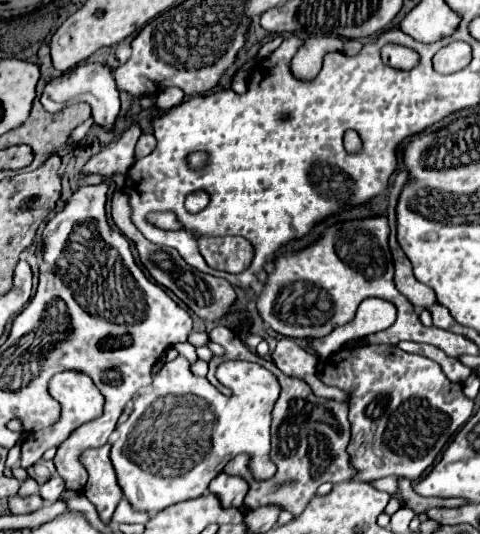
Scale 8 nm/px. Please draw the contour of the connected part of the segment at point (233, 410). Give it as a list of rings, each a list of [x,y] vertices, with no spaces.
[[[177,356],[175,360],[167,362],[153,378],[151,390],[135,398],[135,408],[129,420],[117,426],[119,438],[111,446],[111,462],[115,472],[119,474],[119,486],[123,490],[123,496],[135,510],[155,514],[171,504],[197,498],[203,492],[207,492],[207,484],[217,474],[221,474],[223,466],[239,452],[251,456],[249,468],[255,478],[259,480],[271,478],[275,474],[275,464],[271,464],[269,460],[269,426],[271,426],[271,410],[277,402],[277,396],[279,396],[277,378],[259,364],[249,364],[249,372],[245,370],[241,374],[241,390],[233,392],[233,396],[227,398],[215,386],[211,386],[207,378],[195,378],[189,370],[189,362],[183,356]]]

